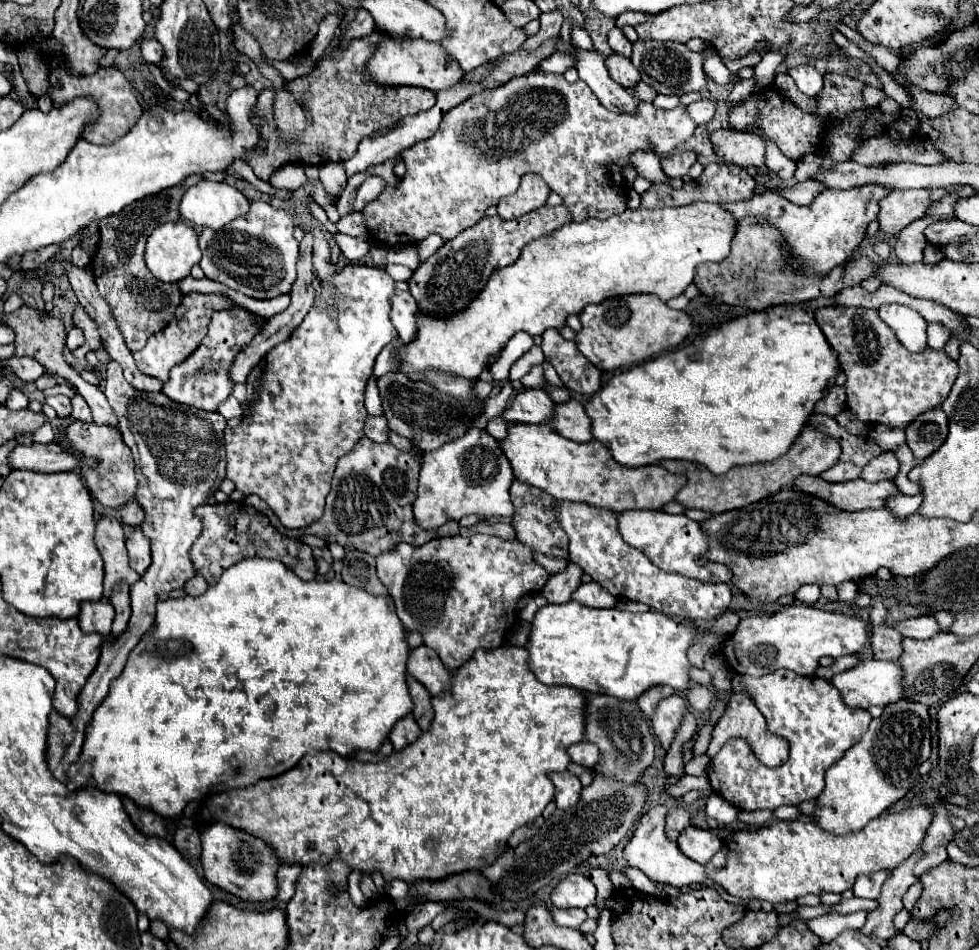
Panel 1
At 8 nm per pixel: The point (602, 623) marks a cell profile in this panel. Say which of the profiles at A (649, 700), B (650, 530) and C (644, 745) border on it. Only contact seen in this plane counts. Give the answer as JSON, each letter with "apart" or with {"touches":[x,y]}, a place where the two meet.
{"A":{"touches":[656,686]},"B":"apart","C":{"touches":[611,696]}}

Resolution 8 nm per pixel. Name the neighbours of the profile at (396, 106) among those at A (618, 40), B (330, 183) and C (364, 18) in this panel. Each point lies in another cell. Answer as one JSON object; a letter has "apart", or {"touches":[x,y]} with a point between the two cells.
{"A":"apart","B":{"touches":[330,161]},"C":{"touches":[353,39]}}

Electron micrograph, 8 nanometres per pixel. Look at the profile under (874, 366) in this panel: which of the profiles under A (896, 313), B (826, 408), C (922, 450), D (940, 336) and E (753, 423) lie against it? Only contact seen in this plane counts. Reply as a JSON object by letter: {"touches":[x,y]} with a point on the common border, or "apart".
{"A":{"touches":[896,336]},"B":{"touches":[846,396]},"C":{"touches":[921,413]},"D":{"touches":[934,350]},"E":{"touches":[826,339]}}

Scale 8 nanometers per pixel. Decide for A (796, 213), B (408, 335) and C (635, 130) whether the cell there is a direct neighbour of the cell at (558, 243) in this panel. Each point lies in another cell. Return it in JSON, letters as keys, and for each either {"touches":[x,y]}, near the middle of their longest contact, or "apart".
{"A":{"touches":[728,211]},"B":{"touches":[416,330]},"C":{"touches":[598,218]}}

